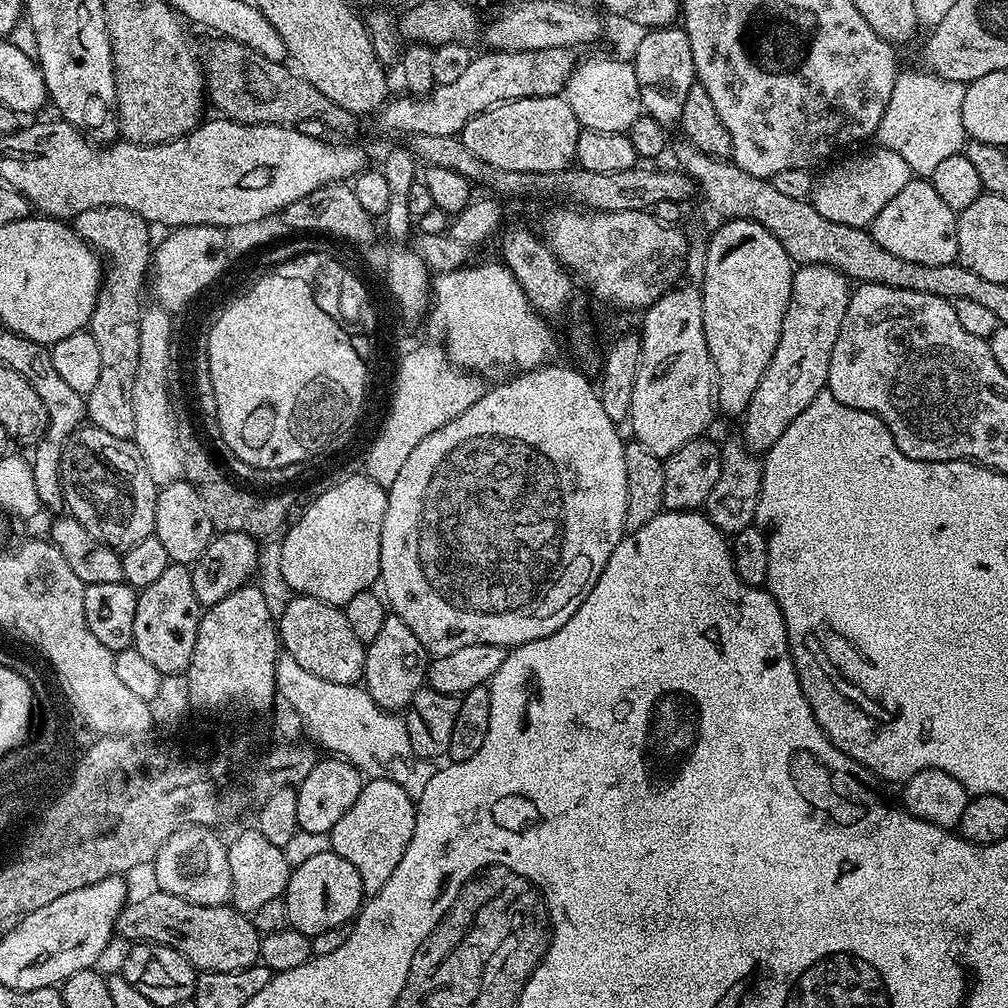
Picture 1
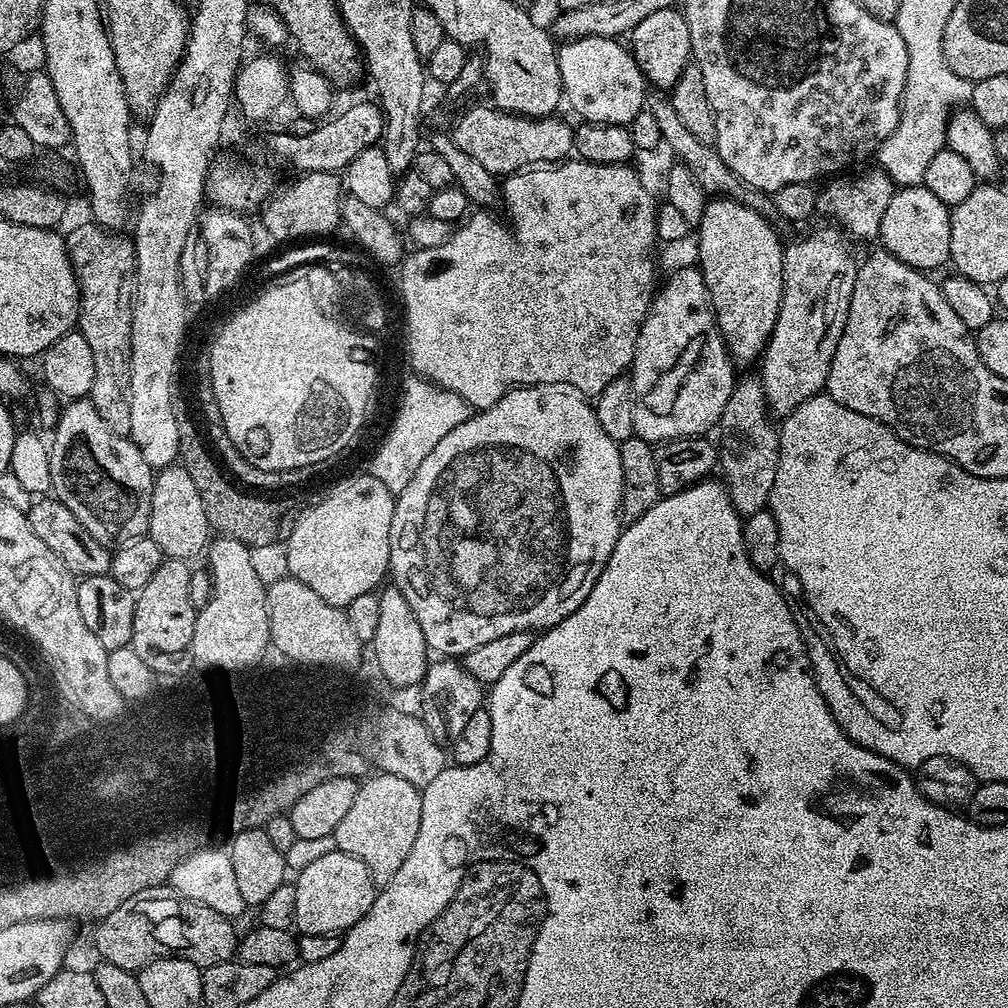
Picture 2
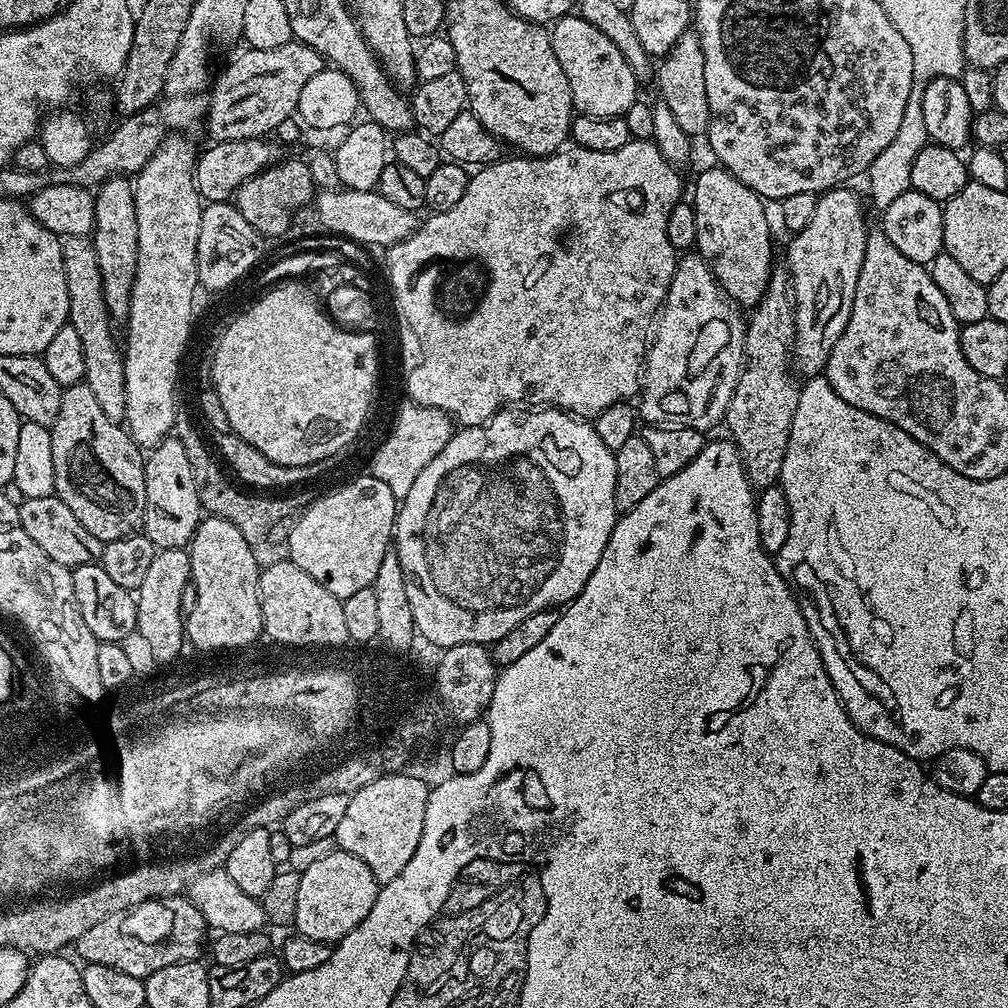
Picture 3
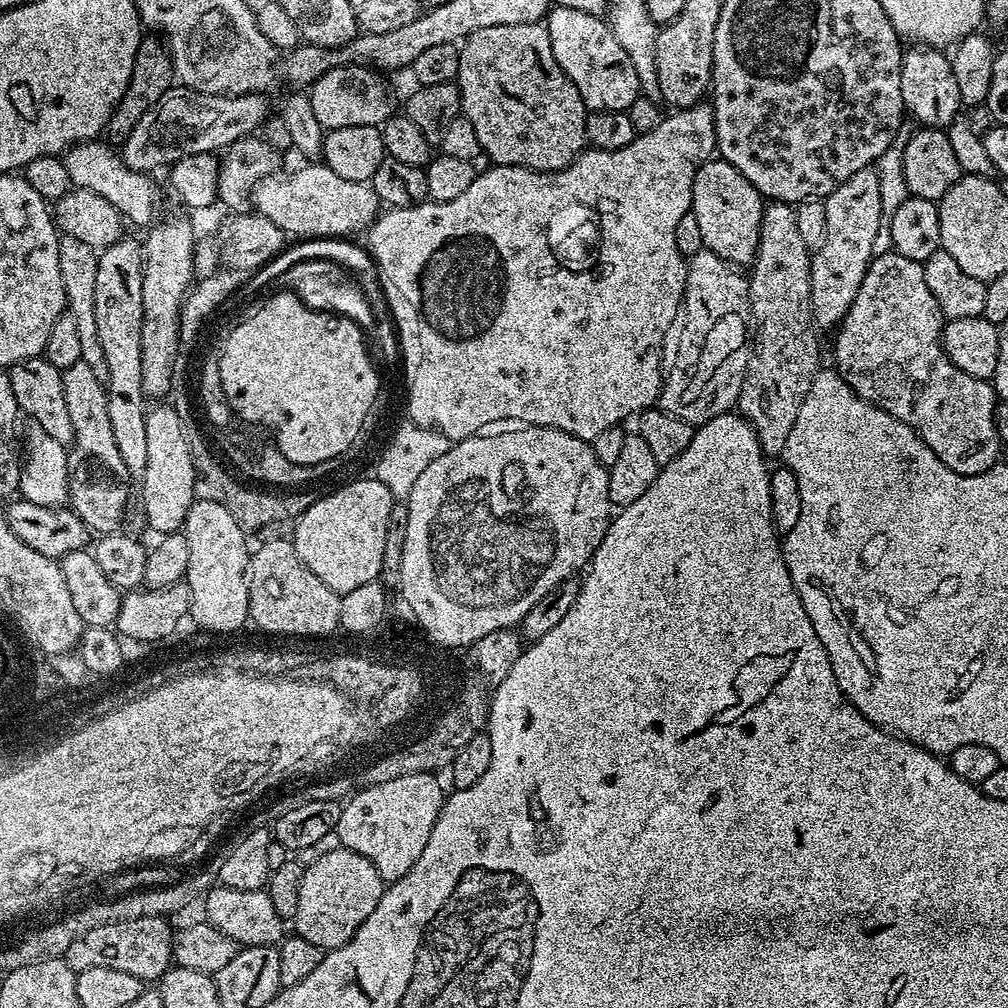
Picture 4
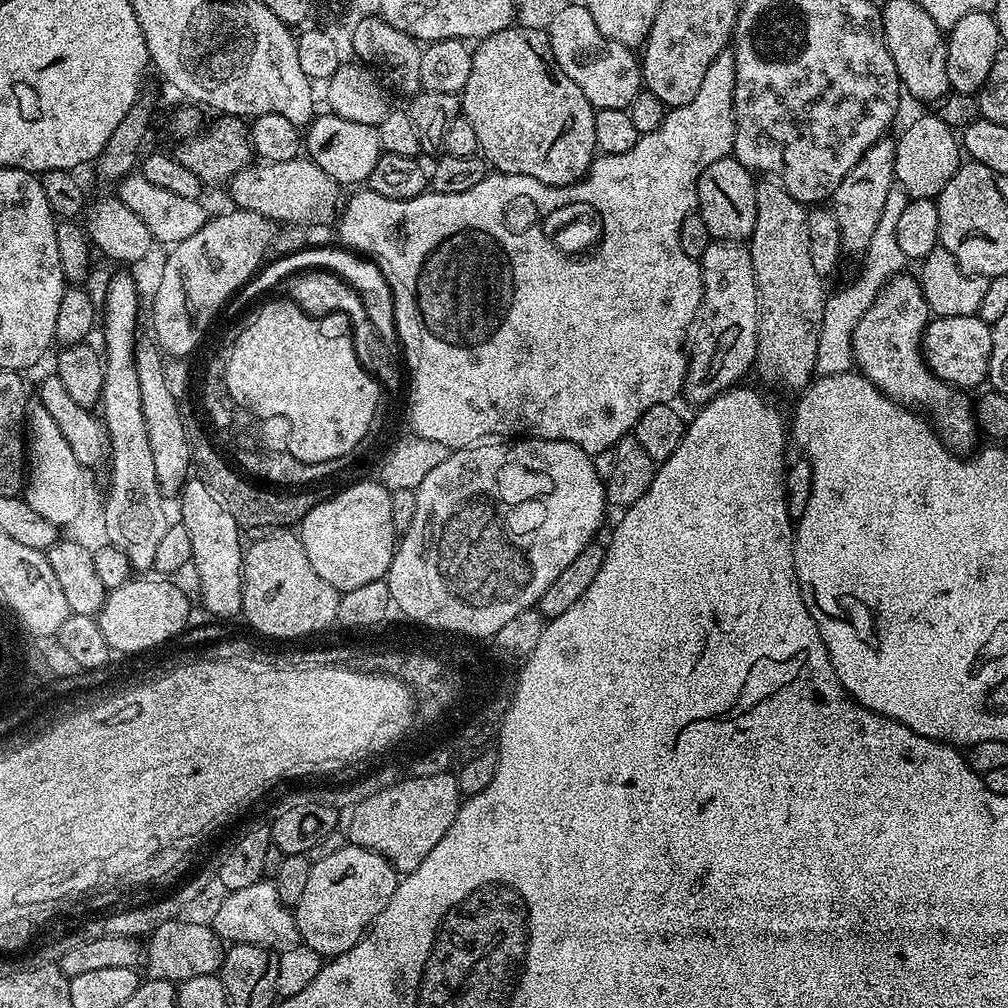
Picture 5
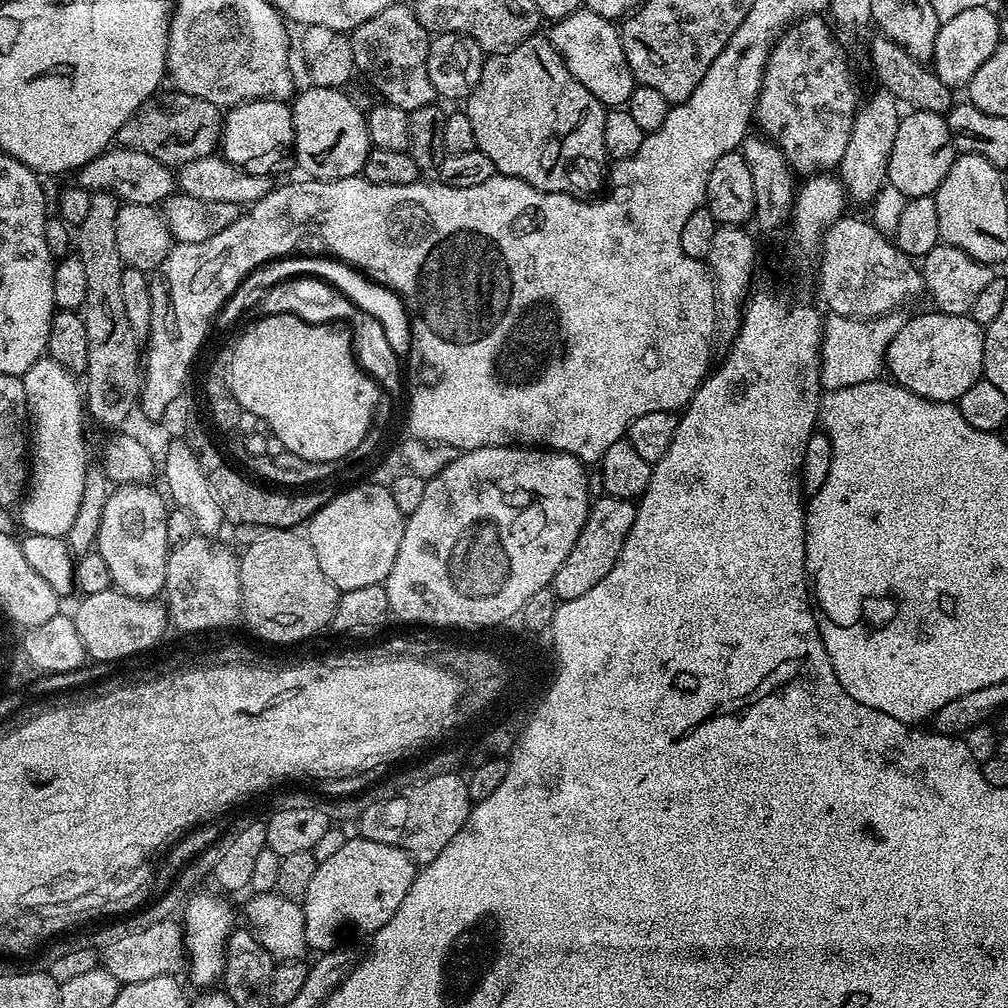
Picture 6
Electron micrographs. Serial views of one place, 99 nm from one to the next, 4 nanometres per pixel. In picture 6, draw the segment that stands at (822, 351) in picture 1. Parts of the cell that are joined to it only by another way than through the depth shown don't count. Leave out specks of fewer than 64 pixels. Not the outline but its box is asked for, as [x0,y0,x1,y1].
[838,87,902,206]

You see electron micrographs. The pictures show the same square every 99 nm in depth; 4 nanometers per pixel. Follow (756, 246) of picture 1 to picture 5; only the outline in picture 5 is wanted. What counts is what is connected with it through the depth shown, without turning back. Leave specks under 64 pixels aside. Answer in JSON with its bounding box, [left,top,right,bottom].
[696,156,756,242]

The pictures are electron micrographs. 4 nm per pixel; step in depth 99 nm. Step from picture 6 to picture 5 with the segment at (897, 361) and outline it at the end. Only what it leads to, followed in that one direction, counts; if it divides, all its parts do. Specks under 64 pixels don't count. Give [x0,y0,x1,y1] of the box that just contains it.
[922,315,992,390]

